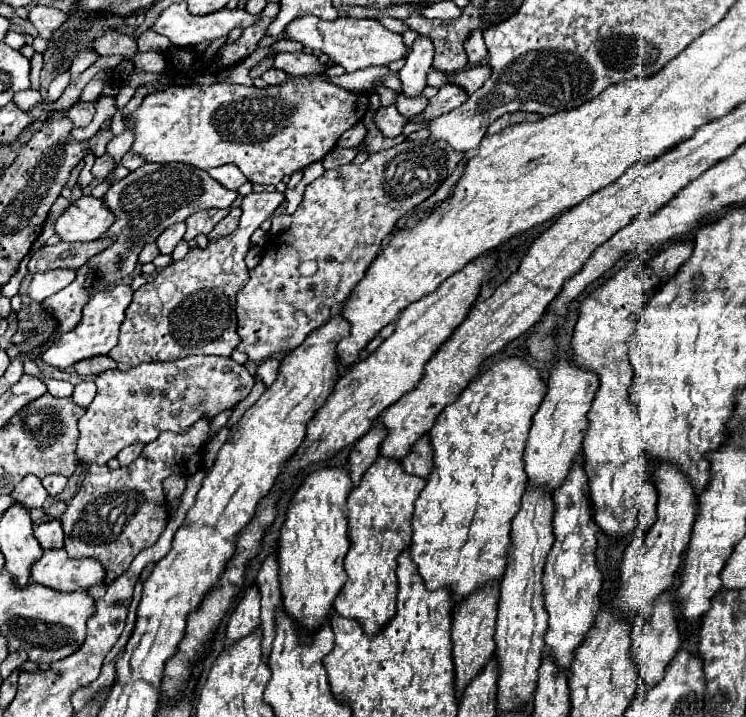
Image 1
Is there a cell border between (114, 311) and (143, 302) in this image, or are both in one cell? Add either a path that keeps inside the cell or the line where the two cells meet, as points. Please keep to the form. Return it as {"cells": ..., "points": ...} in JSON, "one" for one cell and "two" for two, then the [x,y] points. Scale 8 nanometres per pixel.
{"cells":"two","points":[[108,355],[108,352],[118,343],[119,329],[125,320],[126,310],[132,303],[133,291]]}

